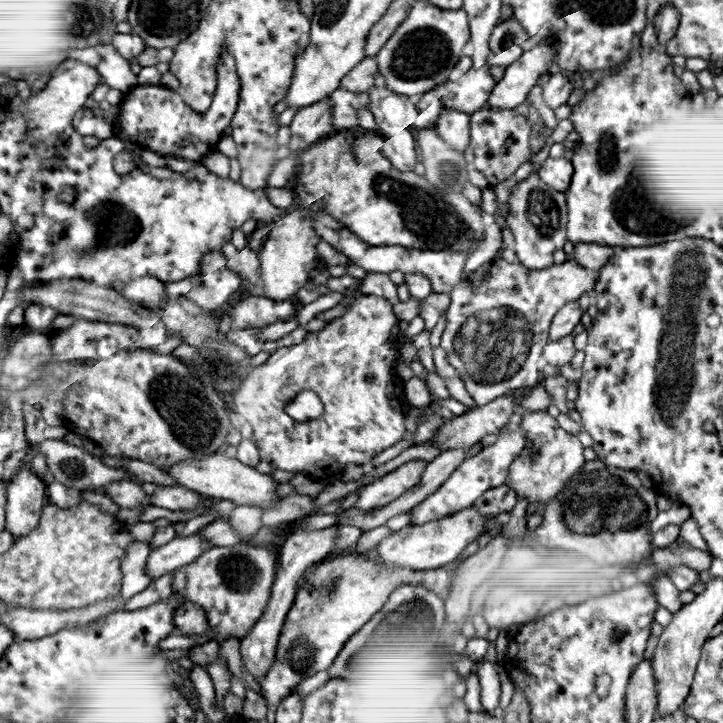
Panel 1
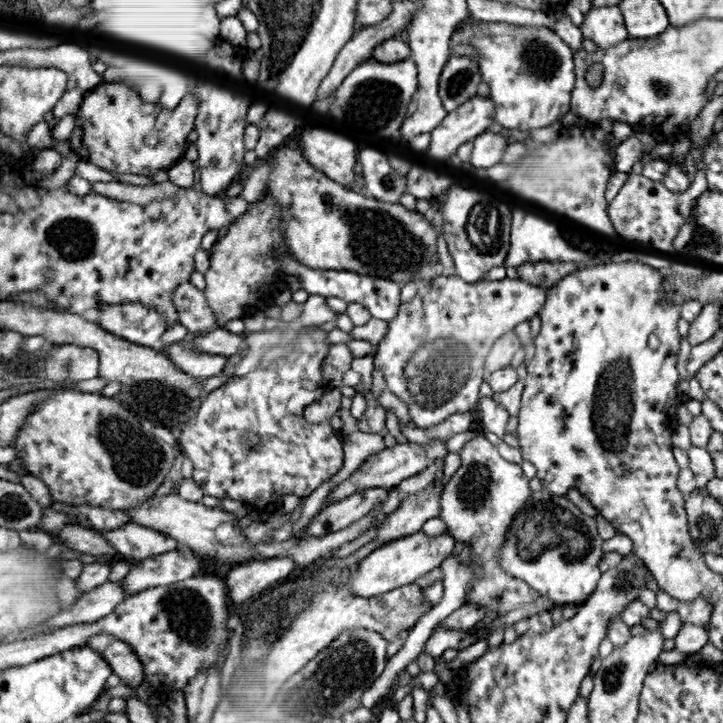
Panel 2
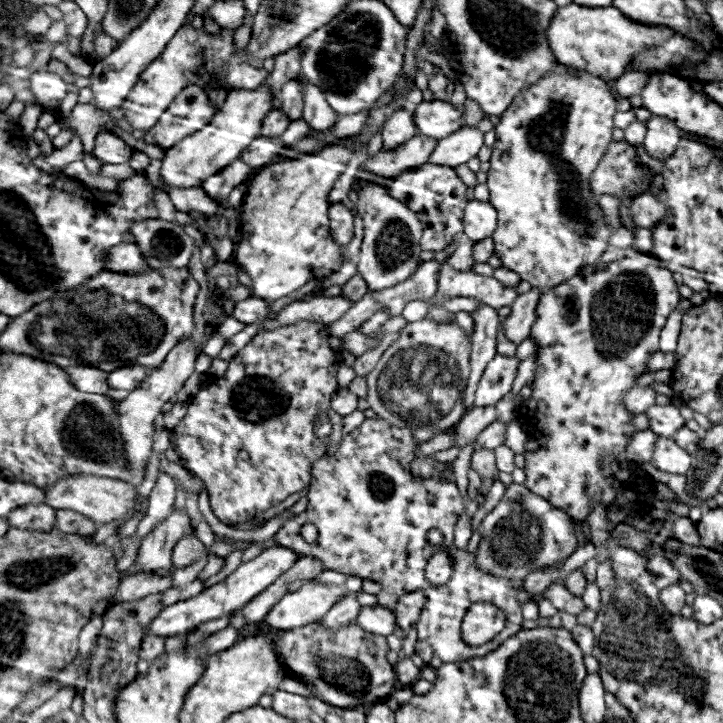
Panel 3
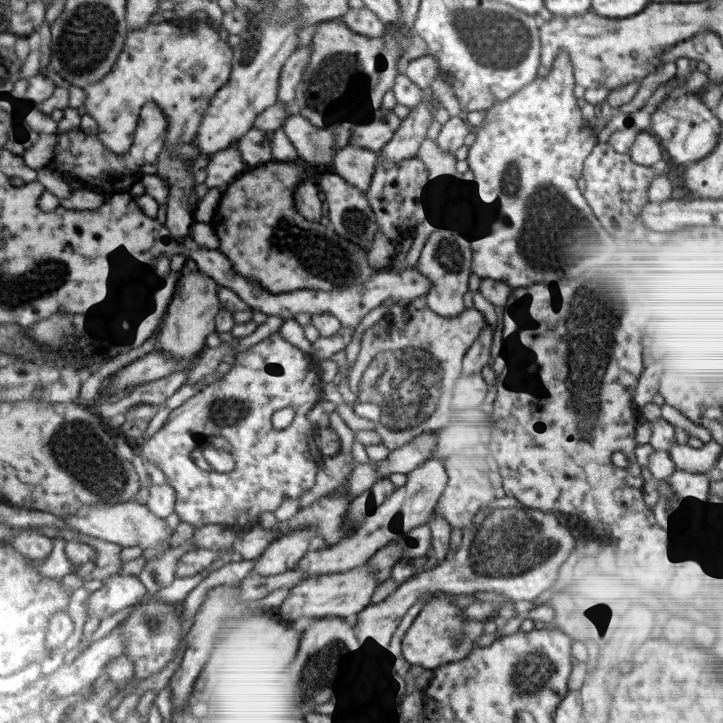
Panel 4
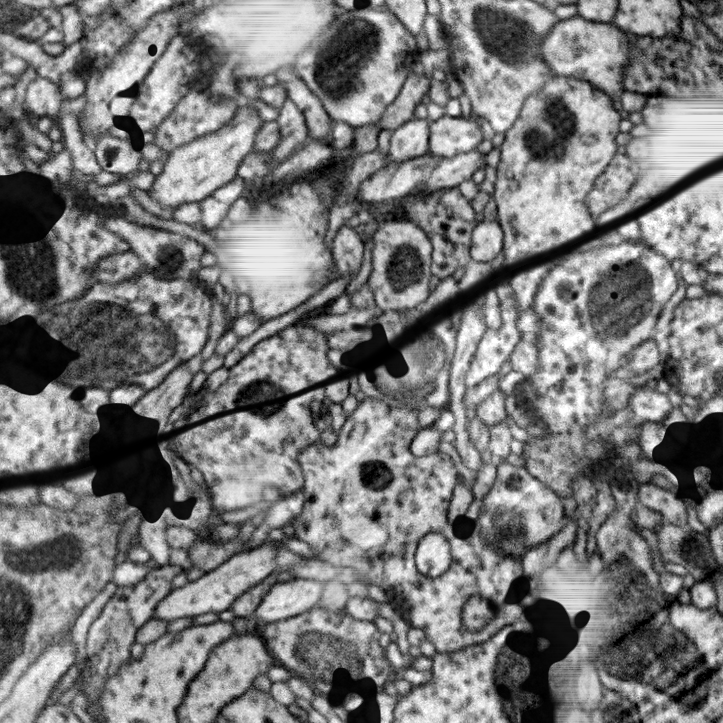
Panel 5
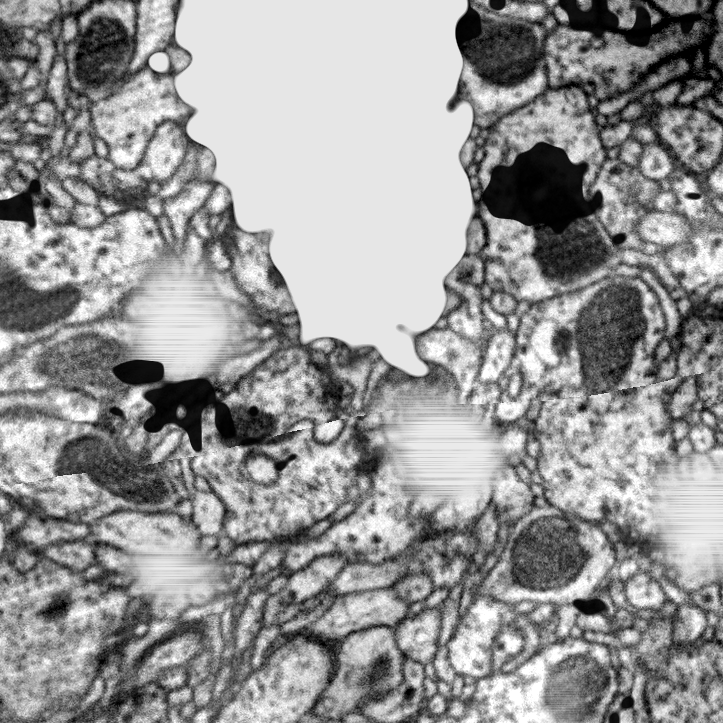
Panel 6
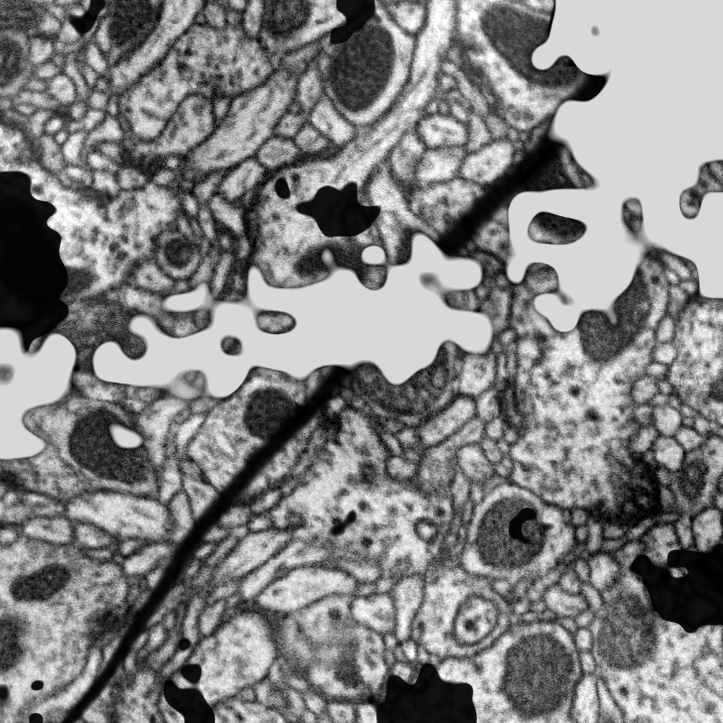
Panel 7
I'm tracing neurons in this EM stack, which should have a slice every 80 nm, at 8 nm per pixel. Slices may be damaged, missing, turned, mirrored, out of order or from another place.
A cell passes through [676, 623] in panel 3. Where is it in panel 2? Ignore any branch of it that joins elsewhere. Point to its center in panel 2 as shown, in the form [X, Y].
[685, 712]

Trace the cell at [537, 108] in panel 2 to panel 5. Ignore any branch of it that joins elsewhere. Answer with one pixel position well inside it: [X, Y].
[493, 46]

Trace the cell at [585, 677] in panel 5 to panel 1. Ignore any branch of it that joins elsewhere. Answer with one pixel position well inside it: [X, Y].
[639, 711]

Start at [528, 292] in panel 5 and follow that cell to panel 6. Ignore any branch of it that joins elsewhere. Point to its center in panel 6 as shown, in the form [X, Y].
[498, 354]

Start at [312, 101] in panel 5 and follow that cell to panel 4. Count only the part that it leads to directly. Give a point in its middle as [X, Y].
[313, 145]

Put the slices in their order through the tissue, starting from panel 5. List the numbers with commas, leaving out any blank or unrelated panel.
5, 3, 7, 6, 4, 1, 2

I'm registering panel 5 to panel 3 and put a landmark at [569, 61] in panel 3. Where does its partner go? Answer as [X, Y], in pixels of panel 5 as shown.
[576, 78]

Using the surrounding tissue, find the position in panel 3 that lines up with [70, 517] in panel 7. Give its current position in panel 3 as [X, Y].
[60, 509]

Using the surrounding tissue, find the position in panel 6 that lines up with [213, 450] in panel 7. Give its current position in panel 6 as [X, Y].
[218, 460]

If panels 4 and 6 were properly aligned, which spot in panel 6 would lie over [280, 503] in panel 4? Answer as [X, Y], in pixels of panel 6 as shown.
[326, 515]

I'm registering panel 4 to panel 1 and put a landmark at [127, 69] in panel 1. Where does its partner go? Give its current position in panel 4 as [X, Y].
[48, 111]

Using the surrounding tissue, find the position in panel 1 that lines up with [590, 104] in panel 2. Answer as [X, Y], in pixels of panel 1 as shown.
[666, 45]

